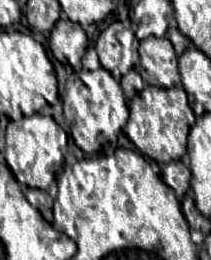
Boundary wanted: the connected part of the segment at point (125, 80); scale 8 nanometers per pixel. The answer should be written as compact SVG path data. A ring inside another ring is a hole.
M130 70L120 80L120 85L123 89L126 99L132 99L137 93L144 88L142 77L136 70Z

